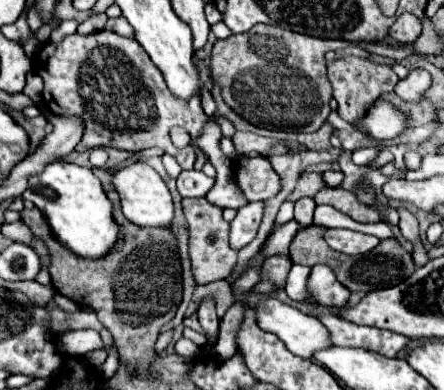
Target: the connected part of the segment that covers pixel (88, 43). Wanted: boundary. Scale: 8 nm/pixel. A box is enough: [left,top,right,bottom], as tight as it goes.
[35,30,209,170]

